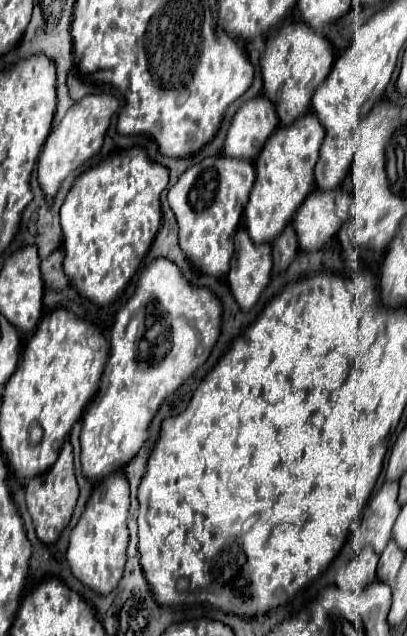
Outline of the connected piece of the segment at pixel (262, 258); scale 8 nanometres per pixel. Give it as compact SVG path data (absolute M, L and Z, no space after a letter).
M239 230L235 236L235 250L237 258L231 260L229 286L241 310L249 312L269 284L273 264L271 246L253 244L249 234L245 234L245 230Z

